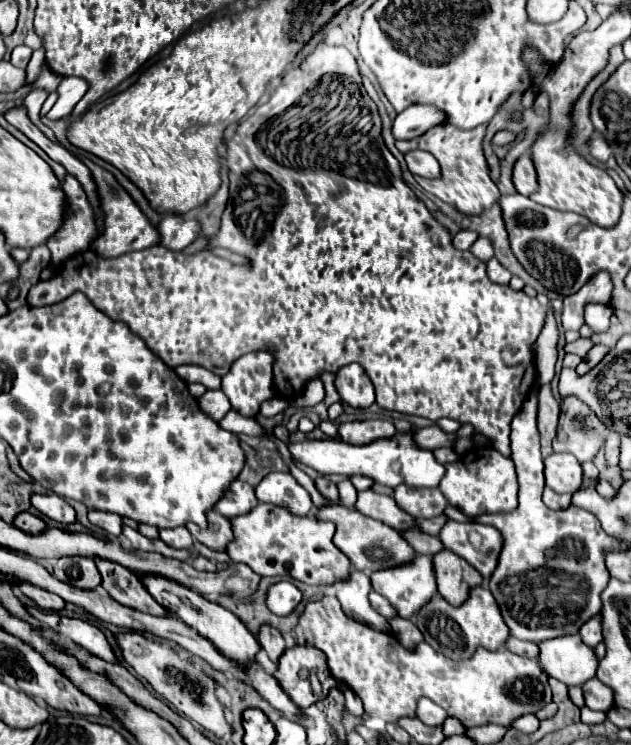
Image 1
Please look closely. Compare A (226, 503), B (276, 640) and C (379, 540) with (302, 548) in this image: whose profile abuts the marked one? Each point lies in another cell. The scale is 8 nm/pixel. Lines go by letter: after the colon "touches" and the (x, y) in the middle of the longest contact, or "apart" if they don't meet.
A: touches (245, 513)
B: apart
C: touches (333, 540)

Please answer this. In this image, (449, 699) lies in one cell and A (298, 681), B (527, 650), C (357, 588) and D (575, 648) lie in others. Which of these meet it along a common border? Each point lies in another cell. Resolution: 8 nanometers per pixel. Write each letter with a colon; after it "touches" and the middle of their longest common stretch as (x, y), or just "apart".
A: touches (325, 661)
B: touches (520, 655)
C: touches (358, 621)
D: touches (542, 668)

